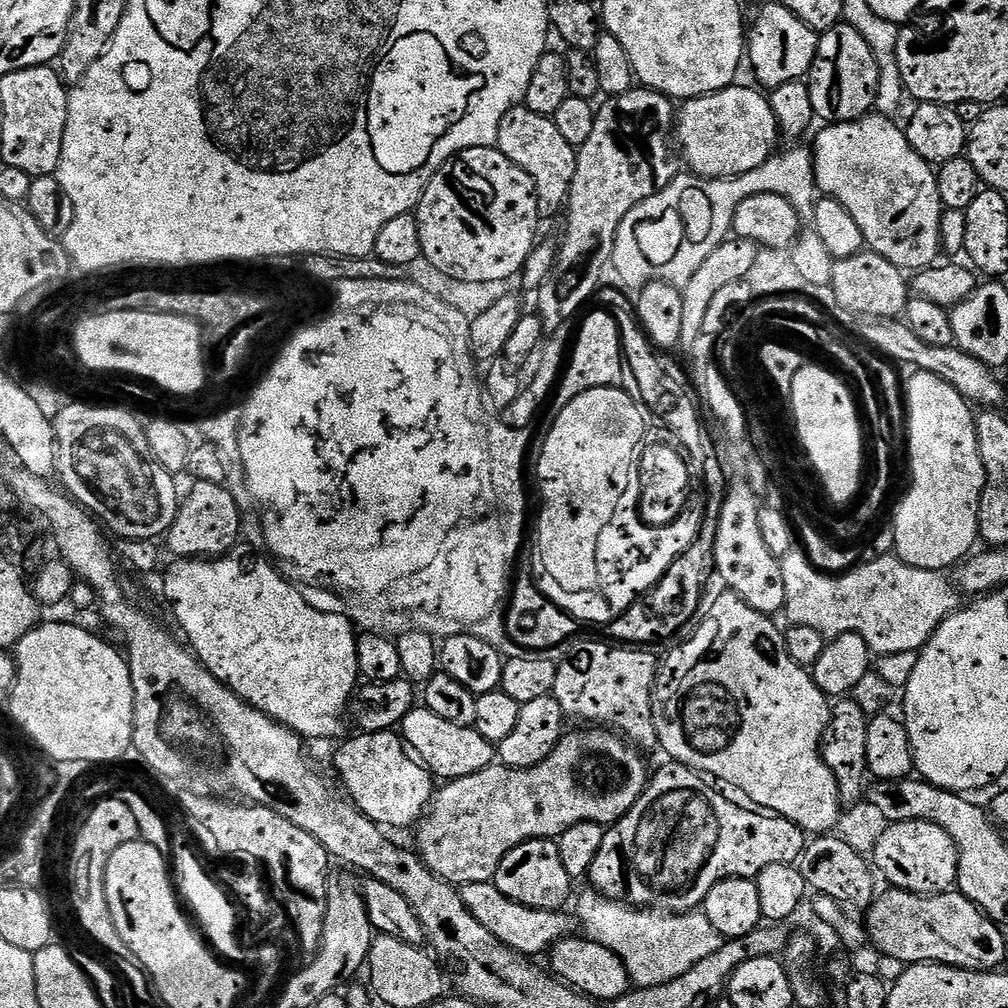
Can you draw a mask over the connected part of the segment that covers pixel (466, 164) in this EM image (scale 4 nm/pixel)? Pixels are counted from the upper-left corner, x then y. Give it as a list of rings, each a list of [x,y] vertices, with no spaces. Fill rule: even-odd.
[[[495,146],[467,148],[446,161],[438,174],[432,176],[430,186],[426,186],[414,215],[422,254],[434,270],[442,270],[442,274],[450,274],[450,278],[458,278],[458,282],[502,282],[511,281],[512,276],[519,277],[528,255],[538,243],[536,227],[542,223],[530,174],[518,170],[518,166]]]

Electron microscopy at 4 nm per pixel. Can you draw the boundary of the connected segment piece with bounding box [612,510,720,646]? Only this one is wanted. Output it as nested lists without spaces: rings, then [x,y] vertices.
[[[705,511],[700,532],[693,544],[672,561],[664,577],[649,592],[644,593],[618,619],[612,621],[616,628],[616,640],[619,636],[624,636],[624,646],[652,646],[648,644],[656,644],[659,640],[668,642],[671,641],[675,628],[687,629],[697,619],[702,608],[704,583],[711,572],[716,570],[719,521],[719,511]]]

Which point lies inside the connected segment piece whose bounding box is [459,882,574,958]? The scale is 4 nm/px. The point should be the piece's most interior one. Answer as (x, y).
(531, 931)

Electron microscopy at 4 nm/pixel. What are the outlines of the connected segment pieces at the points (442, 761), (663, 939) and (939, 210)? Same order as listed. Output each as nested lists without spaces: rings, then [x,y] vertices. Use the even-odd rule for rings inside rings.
[[[416,706],[408,712],[402,723],[402,739],[409,749],[418,757],[421,764],[432,773],[433,777],[447,782],[478,774],[478,770],[491,768],[498,756],[497,745],[491,744],[476,727],[454,726],[446,718],[438,718],[423,706]]]
[[[586,888],[576,904],[577,921],[583,926],[585,935],[606,946],[626,966],[629,981],[639,988],[649,988],[654,985],[664,985],[681,977],[687,970],[692,969],[708,958],[710,954],[721,948],[724,937],[710,924],[710,920],[702,912],[693,910],[688,913],[663,913],[659,910],[637,909],[621,901],[610,900],[600,895],[596,889]]]
[[[869,114],[863,116],[860,120],[851,120],[850,122],[842,122],[841,124],[829,123],[816,136],[816,144],[811,145],[812,157],[814,158],[814,174],[816,175],[816,187],[825,197],[842,202],[842,206],[846,206],[846,210],[850,210],[850,215],[854,217],[854,222],[858,222],[858,227],[862,229],[864,235],[864,243],[871,251],[878,253],[882,258],[886,258],[890,262],[894,262],[894,266],[905,270],[919,270],[922,268],[930,268],[937,263],[938,257],[941,255],[942,245],[940,243],[940,215],[944,213],[945,207],[940,203],[940,195],[938,194],[938,182],[936,181],[936,173],[933,165],[924,160],[910,146],[907,131],[903,127],[896,125],[895,119]]]

